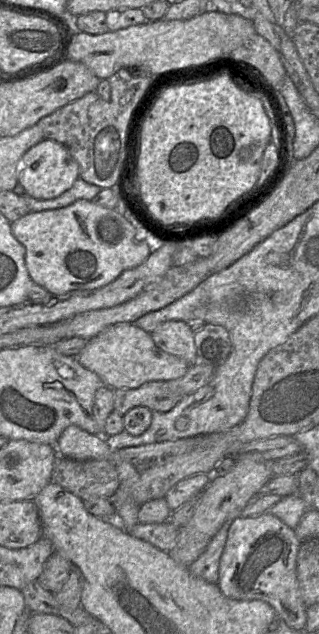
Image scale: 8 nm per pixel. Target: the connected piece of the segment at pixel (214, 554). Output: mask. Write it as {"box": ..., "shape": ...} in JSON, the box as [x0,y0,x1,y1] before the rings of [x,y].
{"box":[189,521,231,584],"shape":[[[231,521],[224,523],[205,551],[190,565],[189,570],[193,575],[218,584],[220,558],[227,541],[230,523]]]}

